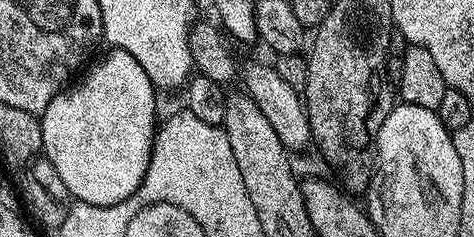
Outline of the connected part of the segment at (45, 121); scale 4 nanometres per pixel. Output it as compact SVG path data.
M112 48L110 52L108 57L101 58L95 66L92 64L82 74L83 85L77 86L76 89L64 88L62 93L58 93L45 106L41 114L43 153L46 160L53 163L55 170L69 187L72 198L90 205L116 205L135 194L147 174L157 132L157 90L145 67L141 67L141 63L133 59L129 51Z

